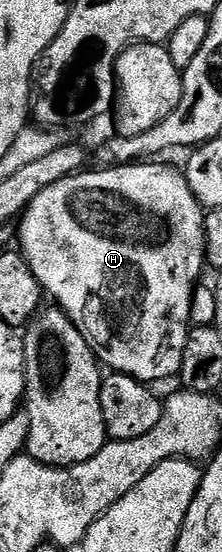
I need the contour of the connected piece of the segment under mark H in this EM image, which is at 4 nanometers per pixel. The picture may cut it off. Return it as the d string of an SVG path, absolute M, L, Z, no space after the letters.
M138 162L135 164L122 164L120 166L105 166L101 172L89 172L82 170L76 176L68 176L55 186L47 186L26 206L20 217L21 232L19 228L19 251L25 258L31 274L41 284L41 291L46 297L49 296L54 305L66 312L71 322L83 334L83 338L93 347L93 353L97 355L98 361L106 369L122 372L128 376L134 376L137 380L154 382L153 380L165 380L168 376L176 377L181 371L183 362L183 346L187 346L189 337L193 291L197 288L201 279L201 271L206 271L205 263L205 213L206 209L191 194L191 186L187 186L184 171L168 168L161 162Z

